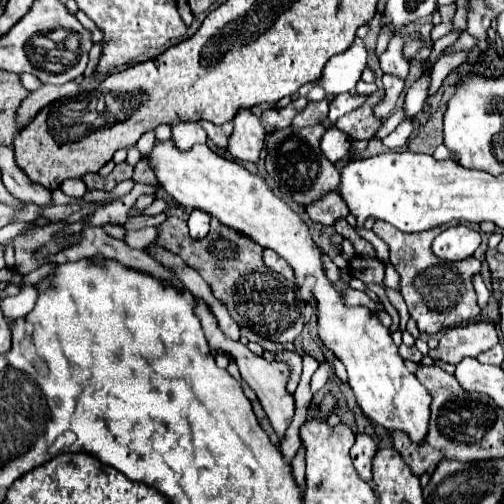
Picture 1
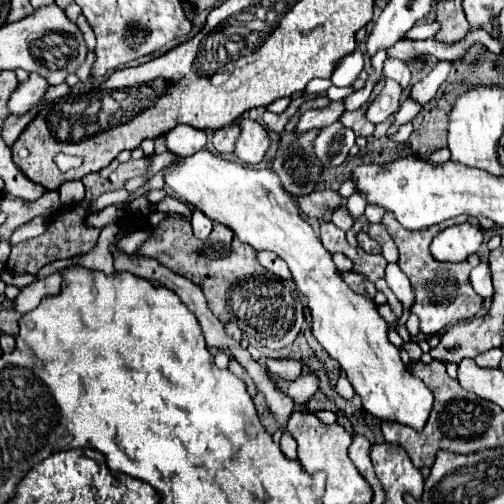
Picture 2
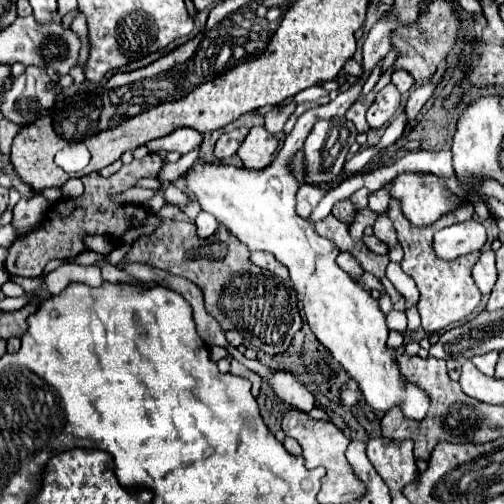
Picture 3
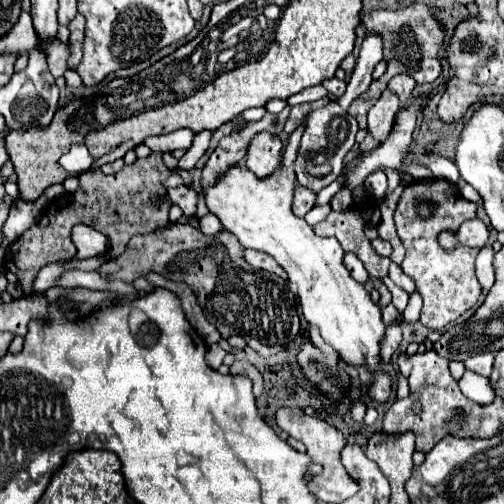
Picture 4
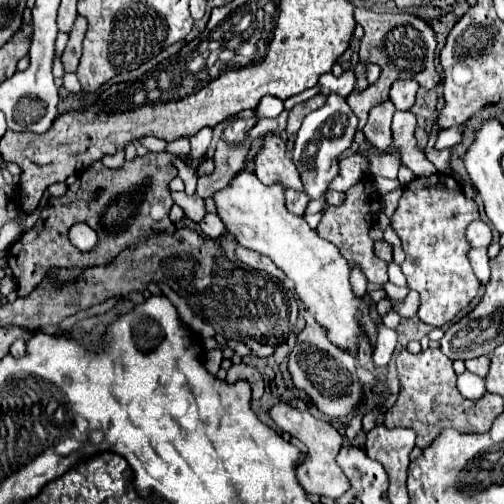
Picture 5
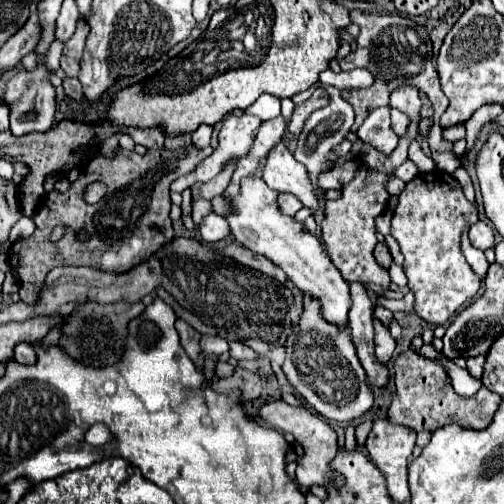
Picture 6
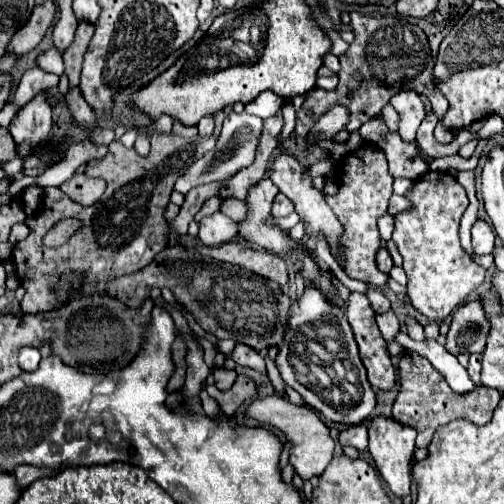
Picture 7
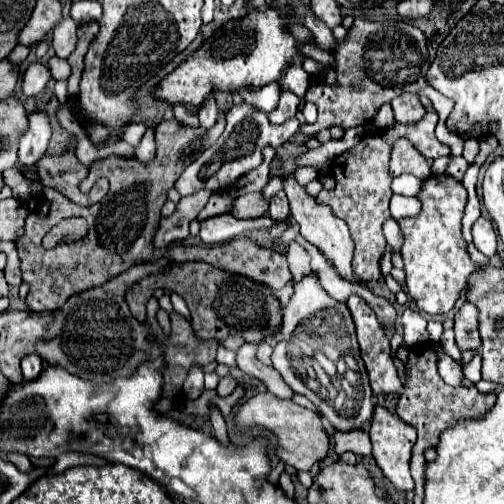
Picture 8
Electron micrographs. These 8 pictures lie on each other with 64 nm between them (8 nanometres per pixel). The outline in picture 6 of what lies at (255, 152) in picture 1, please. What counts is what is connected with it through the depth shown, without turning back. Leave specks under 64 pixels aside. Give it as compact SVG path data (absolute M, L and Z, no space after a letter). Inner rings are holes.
M282 142L268 154L262 178L270 188L296 196L304 208L312 210L312 216L318 214L320 196L316 196L316 188L308 180L308 170Z

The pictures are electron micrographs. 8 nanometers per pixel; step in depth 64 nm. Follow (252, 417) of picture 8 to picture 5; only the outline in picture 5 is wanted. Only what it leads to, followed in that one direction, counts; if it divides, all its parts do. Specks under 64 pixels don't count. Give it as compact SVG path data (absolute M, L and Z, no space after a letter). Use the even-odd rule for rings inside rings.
M274 404L270 410L270 418L276 422L276 426L292 436L296 436L300 442L306 444L308 448L308 458L298 466L296 470L296 476L298 476L298 482L300 486L310 492L310 494L316 494L316 496L328 496L332 500L340 498L348 488L350 488L350 482L348 478L344 476L344 472L340 470L340 466L336 464L336 456L338 456L338 450L342 446L342 436L340 432L324 422L324 420L316 420L310 412L298 412L296 408L288 406L288 404Z

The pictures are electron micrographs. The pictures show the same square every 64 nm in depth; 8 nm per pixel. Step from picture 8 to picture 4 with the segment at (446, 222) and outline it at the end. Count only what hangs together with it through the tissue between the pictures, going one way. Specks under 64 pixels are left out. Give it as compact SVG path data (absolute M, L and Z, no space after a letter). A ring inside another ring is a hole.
M428 178L428 180L416 180L410 182L398 202L398 208L394 212L394 222L398 236L406 248L406 258L402 262L402 270L406 276L410 276L416 284L416 290L422 294L424 306L420 312L420 322L430 330L440 330L448 322L458 320L466 310L476 306L482 288L474 274L474 260L478 250L468 246L456 246L454 250L446 250L438 244L438 234L446 230L454 230L454 224L462 224L466 220L476 218L476 204L462 198L456 184L442 180L442 178ZM416 196L432 196L440 208L428 216L428 220L420 220L416 212L412 212L412 200Z

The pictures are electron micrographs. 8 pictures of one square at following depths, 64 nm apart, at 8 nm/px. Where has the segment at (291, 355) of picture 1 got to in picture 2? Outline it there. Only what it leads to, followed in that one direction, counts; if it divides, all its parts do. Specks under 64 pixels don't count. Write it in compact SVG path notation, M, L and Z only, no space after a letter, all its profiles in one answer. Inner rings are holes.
M282 358L282 360L264 360L264 362L268 368L274 368L274 372L278 372L286 380L294 380L300 376L300 362L296 360Z

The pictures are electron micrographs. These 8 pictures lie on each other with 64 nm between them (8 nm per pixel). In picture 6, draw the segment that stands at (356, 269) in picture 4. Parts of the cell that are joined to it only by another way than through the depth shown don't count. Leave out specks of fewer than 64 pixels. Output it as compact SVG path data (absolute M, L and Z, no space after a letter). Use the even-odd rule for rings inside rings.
M352 282L350 284L350 296L352 296L352 308L348 312L348 326L352 340L358 350L358 358L376 358L374 352L374 324L372 324L372 300L366 294L364 284Z

